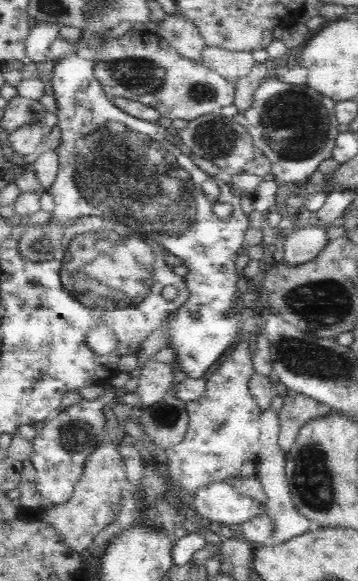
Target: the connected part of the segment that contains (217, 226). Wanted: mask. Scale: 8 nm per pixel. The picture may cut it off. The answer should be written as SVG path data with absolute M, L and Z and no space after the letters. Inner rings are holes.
M80 53L66 54L55 63L51 81L58 109L57 126L61 129L62 139L60 146L55 150L58 153L59 171L52 188L48 191L55 202L53 219L40 228L28 228L24 236L17 241L17 253L35 262L64 260L65 251L61 244L61 239L66 233L64 229L82 215L116 221L119 225L128 227L134 235L146 237L146 242L150 239L150 244L154 244L154 241L156 244L162 244L172 255L180 257L189 269L189 274L184 278L190 291L189 300L182 307L170 311L164 323L168 330L168 346L175 349L176 361L187 373L188 378L202 378L218 359L224 357L232 343L238 342L242 337L242 321L247 315L234 308L240 281L234 260L249 228L249 218L241 209L240 197L228 187L228 182L231 181L228 171L215 178L201 171L190 159L190 154L172 141L164 126L160 126L158 122L128 115L122 108L116 107L105 94L93 71L94 62ZM209 180L215 180L220 188L218 202L230 204L234 208L227 219L218 219L212 213L214 205L208 201L206 193L202 190L204 182ZM40 239L45 239L53 250L36 250L34 245Z

